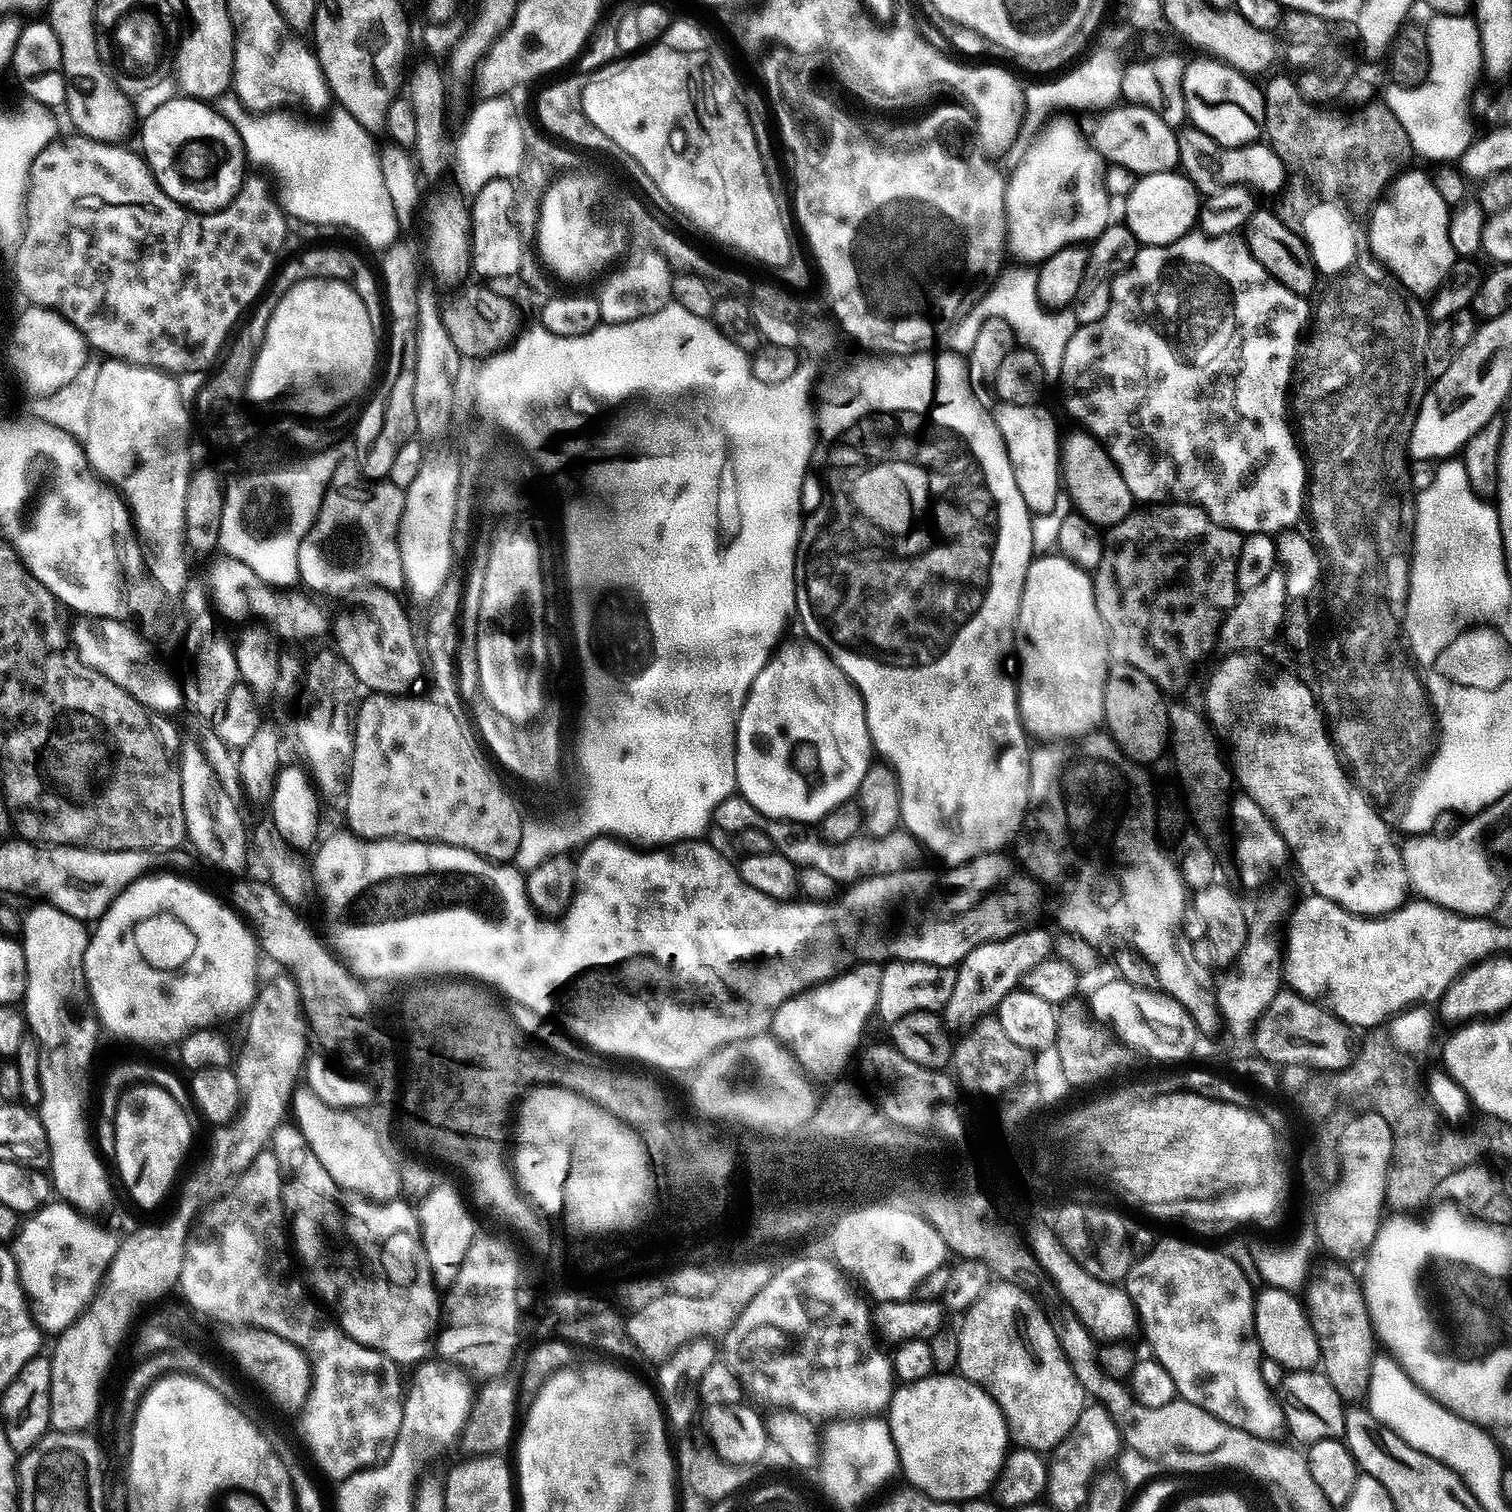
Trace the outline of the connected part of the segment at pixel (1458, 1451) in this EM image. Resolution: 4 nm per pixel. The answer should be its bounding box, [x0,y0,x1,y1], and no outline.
[1366,1354,1494,1482]

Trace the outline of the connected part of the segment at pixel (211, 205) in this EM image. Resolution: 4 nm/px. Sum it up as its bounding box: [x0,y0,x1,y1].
[138,96,246,212]

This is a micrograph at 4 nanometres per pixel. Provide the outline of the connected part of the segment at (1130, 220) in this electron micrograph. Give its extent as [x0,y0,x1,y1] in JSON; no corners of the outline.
[1123,171,1202,245]

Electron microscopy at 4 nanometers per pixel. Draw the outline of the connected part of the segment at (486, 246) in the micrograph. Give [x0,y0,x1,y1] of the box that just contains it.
[470,180,526,280]

